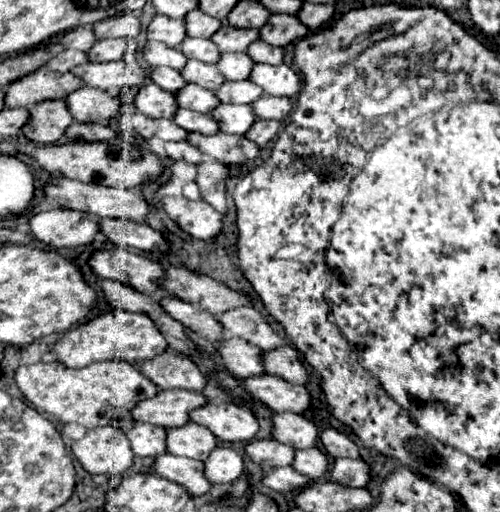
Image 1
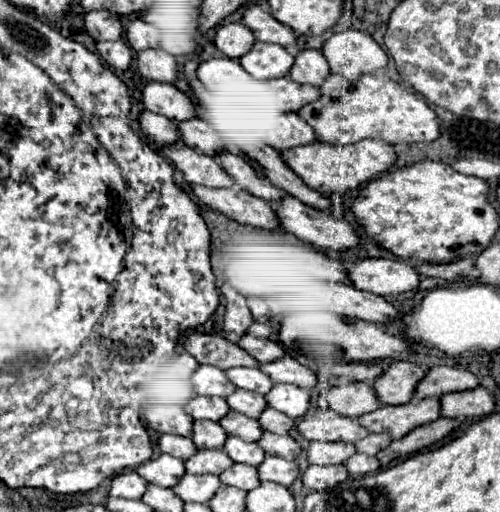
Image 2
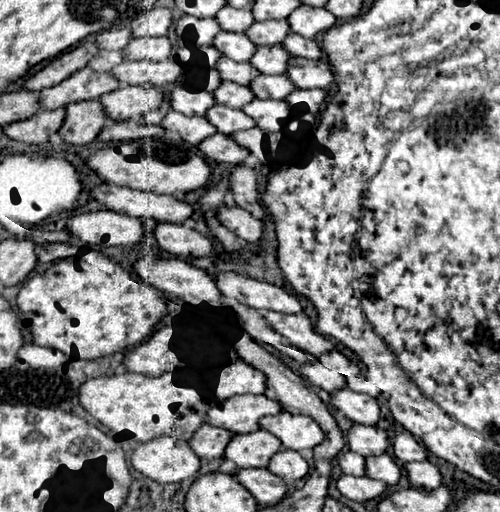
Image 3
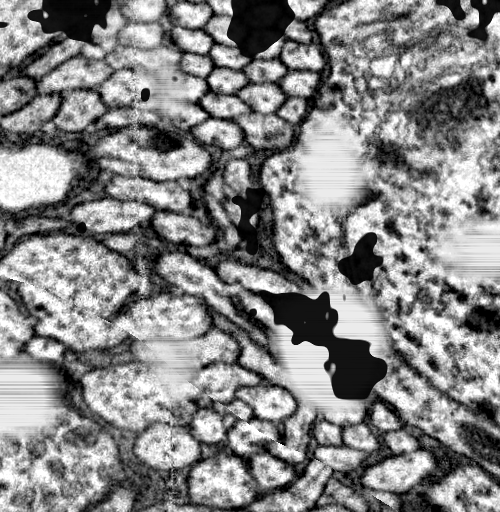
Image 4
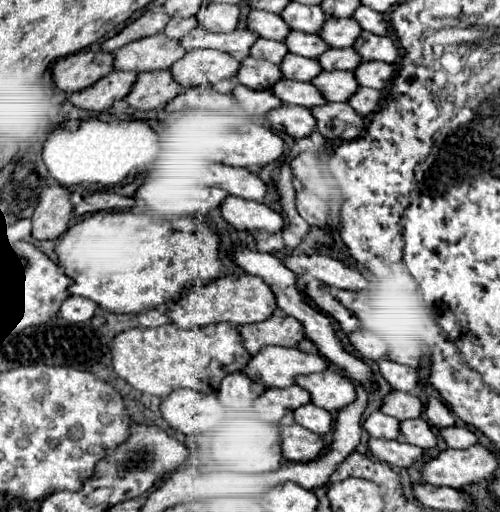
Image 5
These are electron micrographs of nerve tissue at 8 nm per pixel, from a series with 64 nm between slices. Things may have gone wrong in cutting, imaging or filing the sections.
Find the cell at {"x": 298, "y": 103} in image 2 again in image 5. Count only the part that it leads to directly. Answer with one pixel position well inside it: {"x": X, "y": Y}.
{"x": 276, "y": 367}

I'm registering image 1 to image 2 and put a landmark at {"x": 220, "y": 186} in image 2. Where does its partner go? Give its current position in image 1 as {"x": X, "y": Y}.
{"x": 236, "y": 313}

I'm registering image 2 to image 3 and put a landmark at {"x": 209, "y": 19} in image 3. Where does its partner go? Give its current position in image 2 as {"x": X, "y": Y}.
{"x": 258, "y": 479}

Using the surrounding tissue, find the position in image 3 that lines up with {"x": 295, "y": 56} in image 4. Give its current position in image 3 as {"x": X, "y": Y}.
{"x": 308, "y": 72}

